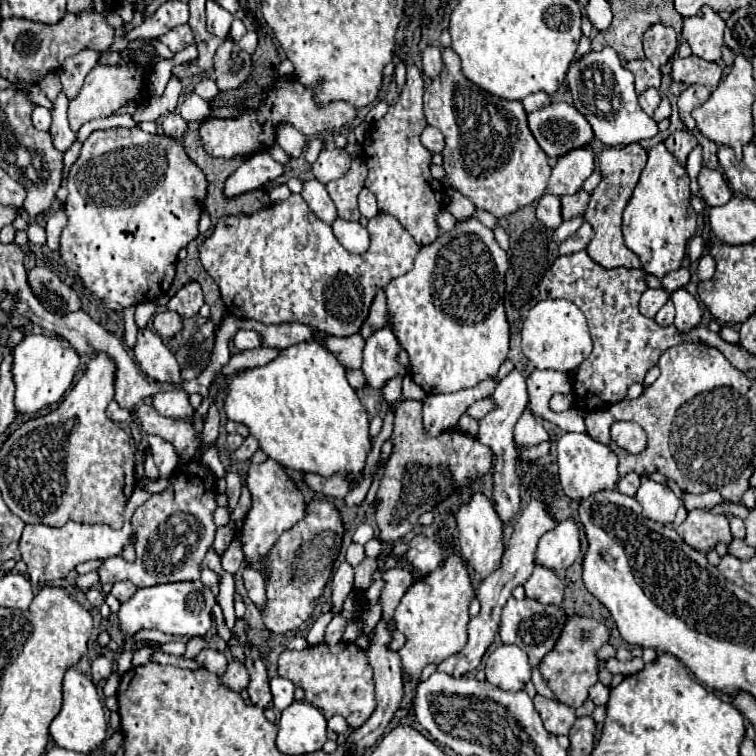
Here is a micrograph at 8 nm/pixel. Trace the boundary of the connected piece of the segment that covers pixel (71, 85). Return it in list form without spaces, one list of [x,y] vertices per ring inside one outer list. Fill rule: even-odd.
[[[81,50],[79,54],[75,54],[63,62],[59,74],[61,74],[63,92],[69,100],[73,100],[79,94],[85,76],[91,72],[93,66],[99,64],[99,60],[101,60],[101,52]]]

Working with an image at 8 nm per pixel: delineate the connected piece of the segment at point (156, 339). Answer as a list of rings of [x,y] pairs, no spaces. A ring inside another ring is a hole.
[[[149,328],[139,330],[137,346],[133,350],[139,368],[157,382],[181,382],[179,364],[171,350],[163,344],[161,336]]]

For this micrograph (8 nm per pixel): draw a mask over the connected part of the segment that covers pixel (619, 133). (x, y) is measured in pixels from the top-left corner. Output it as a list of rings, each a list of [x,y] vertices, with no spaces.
[[[609,46],[599,52],[591,50],[573,60],[567,70],[567,86],[573,96],[573,106],[587,118],[595,138],[607,146],[627,146],[631,142],[653,138],[659,132],[657,122],[639,106],[633,82],[633,74],[621,64],[617,52]]]

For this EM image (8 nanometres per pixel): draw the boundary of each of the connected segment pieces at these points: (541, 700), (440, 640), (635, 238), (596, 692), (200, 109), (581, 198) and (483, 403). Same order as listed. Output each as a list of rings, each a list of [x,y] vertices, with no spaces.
[[[539,694],[535,696],[535,710],[539,712],[545,730],[549,730],[555,736],[569,734],[573,722],[577,720],[575,710],[571,706],[565,706],[563,702],[553,702]]]
[[[441,526],[439,540],[443,540],[443,546],[449,552],[443,566],[431,572],[429,576],[415,580],[395,610],[397,630],[407,636],[407,642],[401,648],[401,662],[405,674],[411,678],[419,678],[421,670],[427,664],[439,664],[451,654],[457,654],[467,642],[467,612],[471,600],[475,598],[473,580],[465,568],[463,558],[455,554],[453,536],[447,530],[447,526]]]
[[[659,142],[649,150],[647,166],[643,168],[641,182],[633,192],[625,212],[623,212],[623,236],[629,250],[633,250],[647,274],[657,278],[673,272],[681,266],[685,258],[687,242],[693,238],[697,228],[697,214],[691,206],[691,190],[687,170],[679,160],[667,152],[665,144]]]
[[[597,682],[597,684],[589,690],[589,698],[595,702],[595,706],[607,704],[607,700],[609,700],[609,688],[603,686],[601,682]]]
[[[189,94],[189,96],[185,98],[185,102],[181,104],[181,108],[179,108],[179,114],[181,114],[187,122],[203,120],[209,112],[211,112],[209,102],[203,100],[203,98],[199,98],[197,94]]]
[[[579,190],[571,196],[561,196],[561,216],[563,220],[571,220],[573,216],[583,216],[589,204],[589,194],[585,190]]]
[[[483,398],[483,400],[477,400],[475,404],[471,404],[467,408],[467,414],[475,420],[481,420],[489,410],[493,410],[493,400],[491,398]]]

